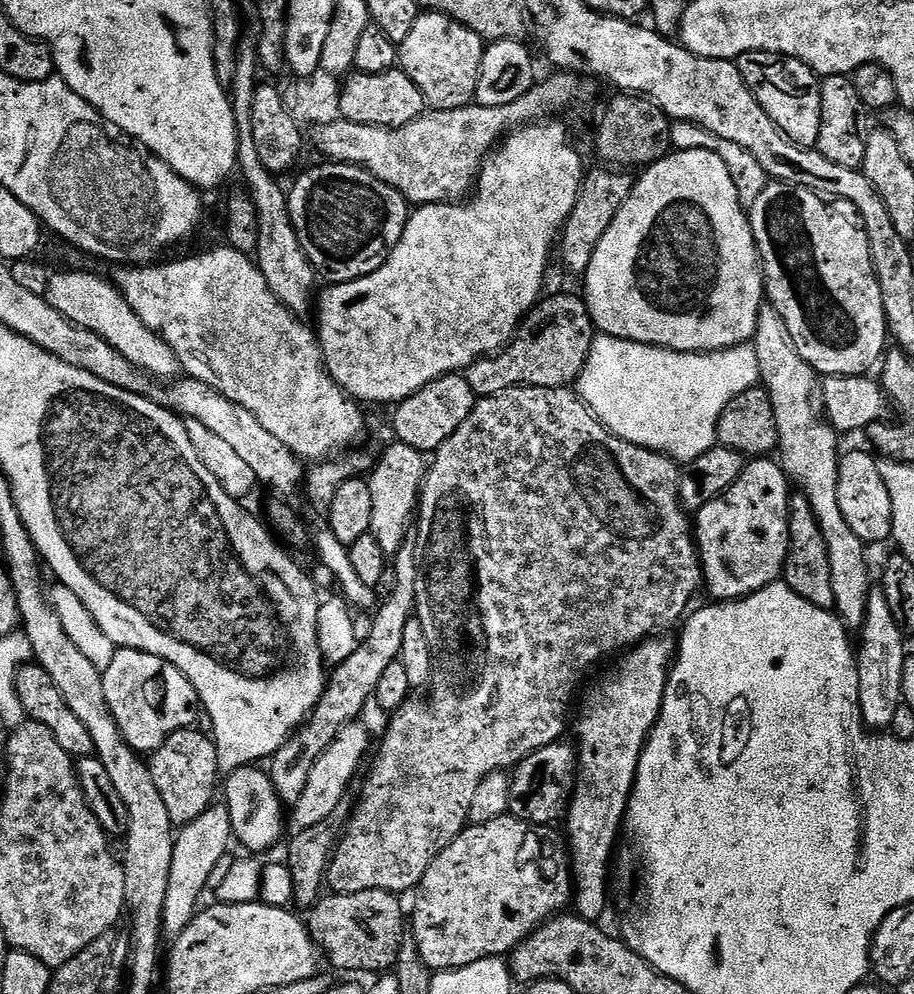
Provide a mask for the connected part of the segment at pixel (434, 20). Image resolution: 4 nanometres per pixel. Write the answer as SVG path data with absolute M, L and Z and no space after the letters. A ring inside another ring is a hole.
M425 11L414 22L406 39L398 44L398 64L422 90L424 103L437 112L467 108L476 98L476 87L486 44L474 30L440 12Z

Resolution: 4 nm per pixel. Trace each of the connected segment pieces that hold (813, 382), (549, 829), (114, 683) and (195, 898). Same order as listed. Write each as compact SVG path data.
M771 306L761 308L758 314L754 347L758 354L760 379L774 406L780 439L778 452L784 455L782 467L789 481L795 487L797 484L800 487L797 489L810 502L812 512L818 518L822 538L826 538L826 550L830 554L830 582L834 585L836 603L834 611L844 621L845 628L860 630L864 627L870 591L868 560L864 557L866 545L854 530L850 530L850 526L846 526L846 518L842 518L842 510L836 505L841 437L831 424L822 419L822 404L817 399L818 374L804 361L802 354L798 354L794 338L790 338L790 330L786 330L786 322L782 322L782 314Z
M509 814L494 818L494 822L465 827L438 858L430 862L418 885L420 897L416 900L416 909L410 912L410 934L429 969L461 968L470 966L470 962L507 957L526 937L573 903L570 849L565 837L561 833L559 836L556 830L552 826L527 824Z
M117 648L114 662L110 662L103 674L106 702L126 742L135 752L157 752L170 734L197 723L196 711L199 713L202 708L198 694L186 674L170 662L133 648Z
M223 802L213 803L205 814L185 825L177 833L163 907L163 930L167 939L179 937L196 916L200 906L198 902L202 894L208 890L208 879L220 858L229 853L233 838L229 808Z

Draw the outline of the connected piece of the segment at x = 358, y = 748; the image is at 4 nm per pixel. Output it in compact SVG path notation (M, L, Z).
M357 722L346 726L342 734L330 744L326 754L314 762L314 770L310 770L310 779L306 782L306 790L302 793L302 798L298 798L298 806L291 809L290 820L296 823L297 829L309 828L317 825L318 822L326 822L330 814L338 805L345 803L344 795L348 792L348 787L352 784L352 779L356 776L356 771L360 768L360 763L364 760L364 755L368 752L368 728L364 722Z

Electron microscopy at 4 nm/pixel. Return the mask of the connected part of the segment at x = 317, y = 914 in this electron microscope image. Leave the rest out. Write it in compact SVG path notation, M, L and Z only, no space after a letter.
M366 890L365 892L346 892L332 894L321 899L315 908L311 909L306 923L308 931L312 933L319 951L328 955L328 960L336 968L348 972L344 974L356 974L352 972L376 972L384 974L395 965L401 946L406 939L406 908L400 905L401 897L394 892L386 890Z

